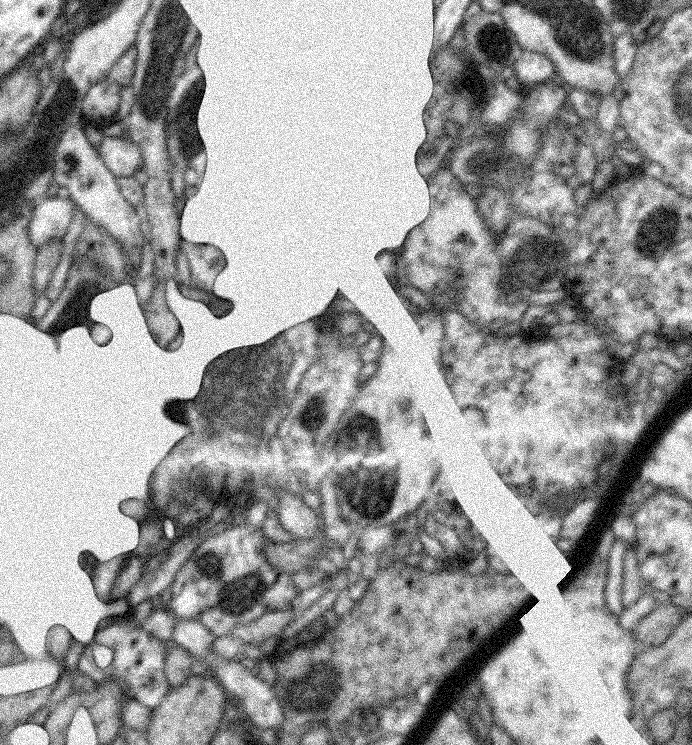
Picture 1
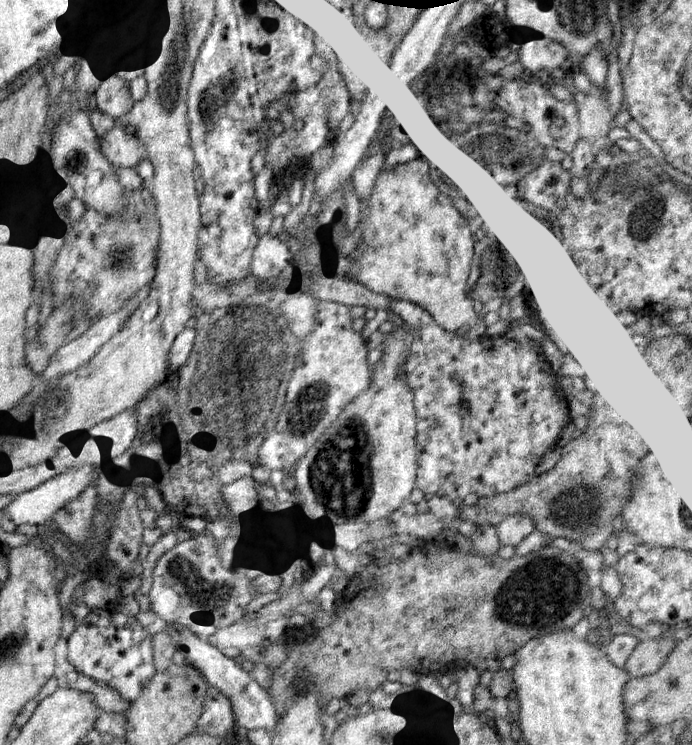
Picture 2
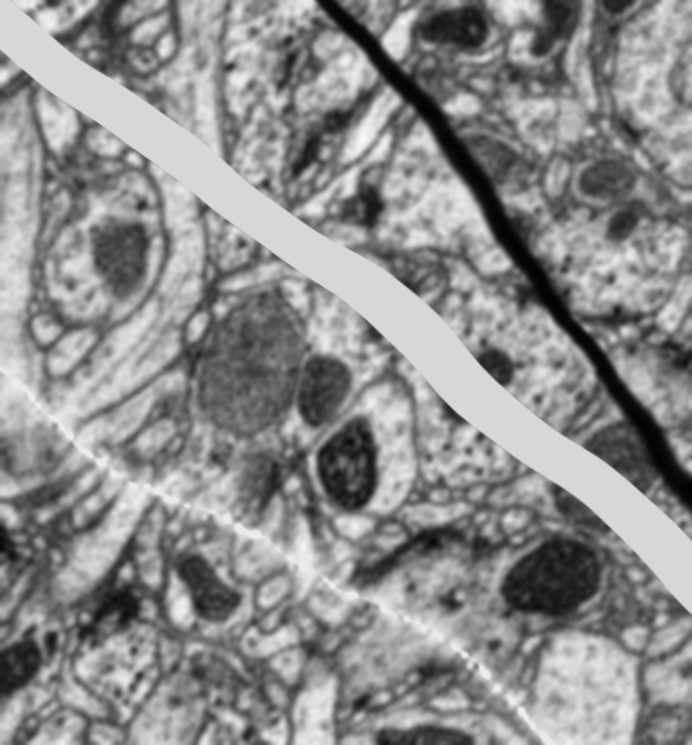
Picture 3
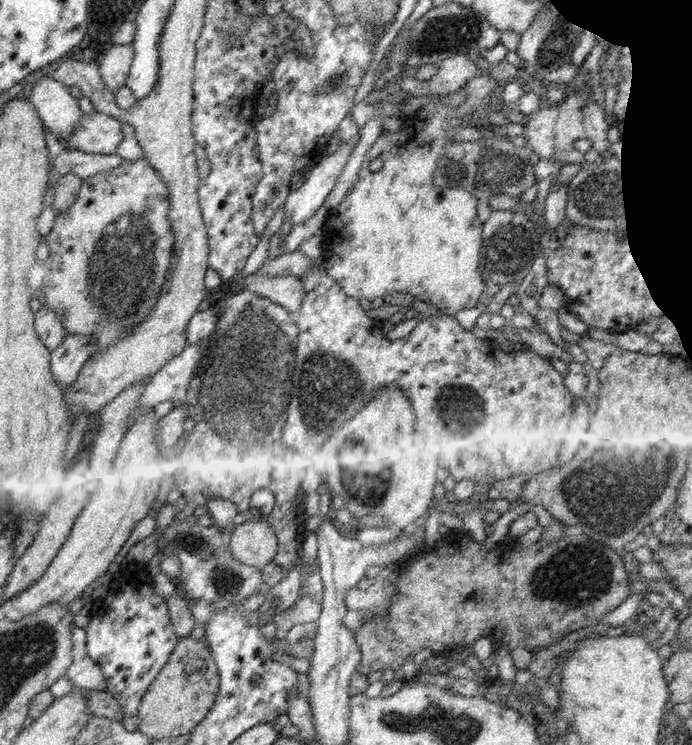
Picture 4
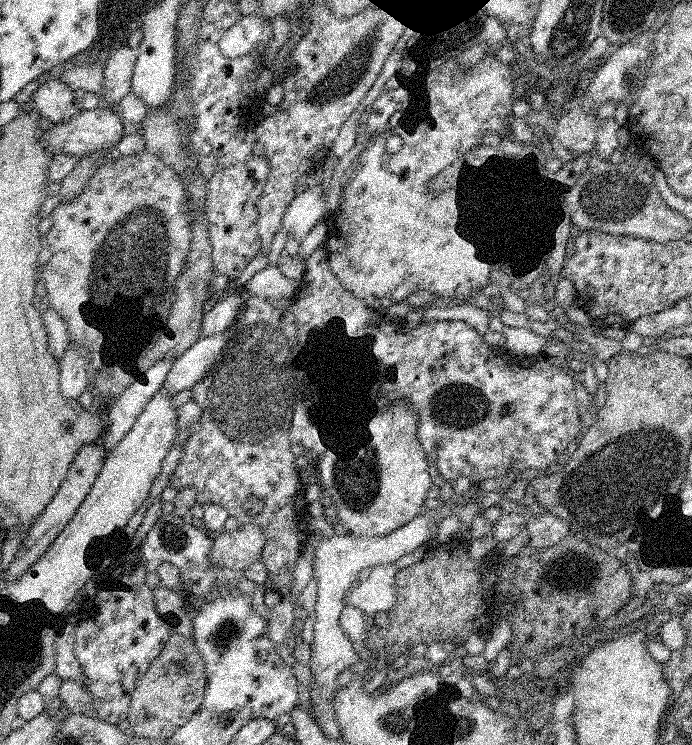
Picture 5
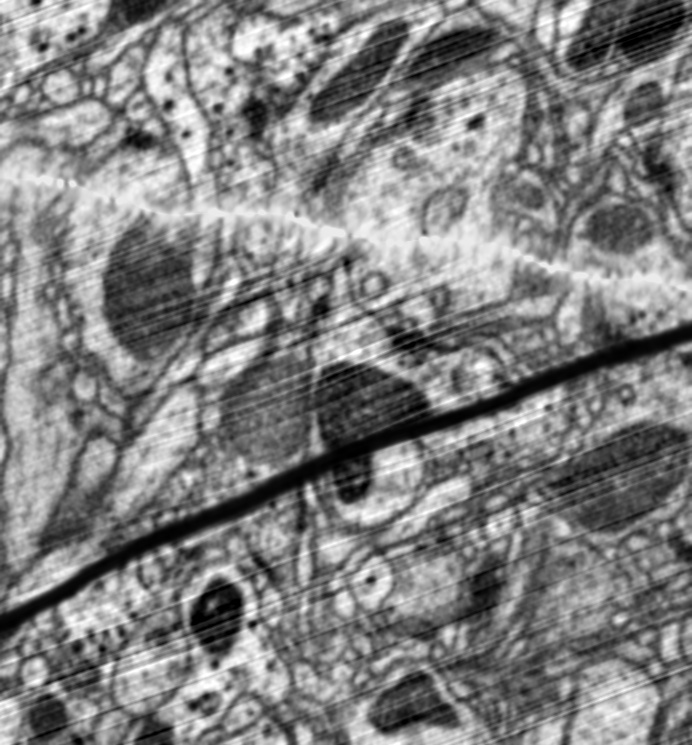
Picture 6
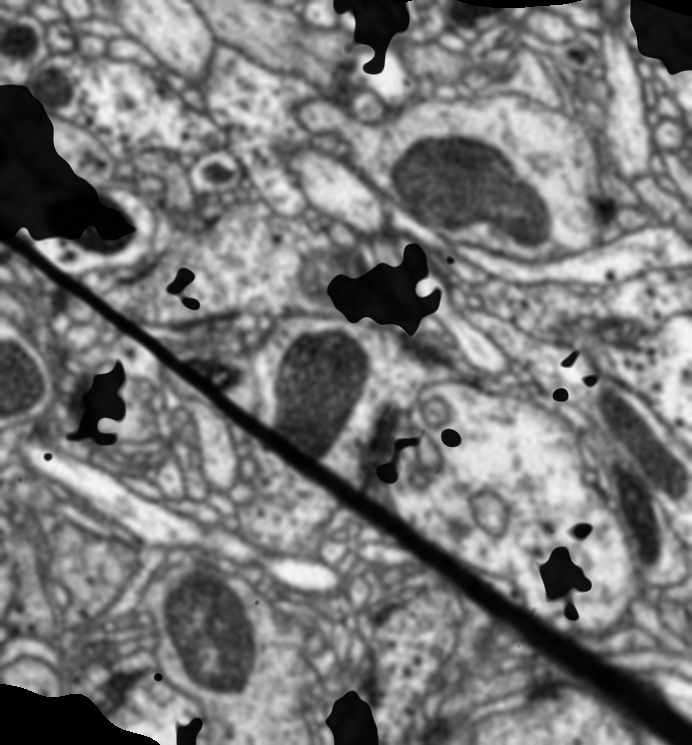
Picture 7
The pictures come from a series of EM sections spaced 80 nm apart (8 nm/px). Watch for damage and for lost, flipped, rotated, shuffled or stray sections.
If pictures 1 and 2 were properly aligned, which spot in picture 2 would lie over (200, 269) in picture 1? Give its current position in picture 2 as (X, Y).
(214, 261)

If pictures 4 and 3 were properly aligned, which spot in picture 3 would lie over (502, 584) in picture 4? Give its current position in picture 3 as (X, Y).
(483, 586)

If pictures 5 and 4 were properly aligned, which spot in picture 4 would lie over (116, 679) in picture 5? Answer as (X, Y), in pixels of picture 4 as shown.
(124, 679)

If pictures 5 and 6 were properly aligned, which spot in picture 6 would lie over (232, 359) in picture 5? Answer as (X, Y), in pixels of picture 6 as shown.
(251, 374)

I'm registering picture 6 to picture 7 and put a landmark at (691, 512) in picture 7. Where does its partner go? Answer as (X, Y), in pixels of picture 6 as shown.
(419, 10)

